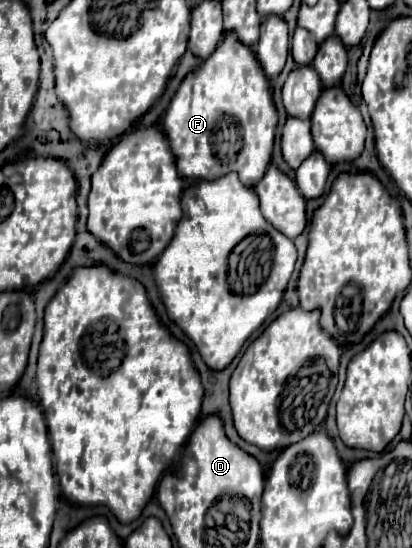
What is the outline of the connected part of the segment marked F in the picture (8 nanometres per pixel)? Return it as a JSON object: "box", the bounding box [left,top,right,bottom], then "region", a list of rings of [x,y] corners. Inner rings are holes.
{"box":[164,32,278,188],"region":[[[226,32],[216,52],[180,84],[166,110],[164,132],[172,152],[176,154],[176,168],[182,178],[216,180],[228,172],[236,172],[244,186],[254,188],[270,164],[276,122],[278,114],[272,102],[270,86],[254,52],[238,42],[236,34]],[[226,134],[226,152],[234,152],[236,142],[240,142],[240,150],[234,158],[222,162],[214,150],[214,142],[226,142]]]}

